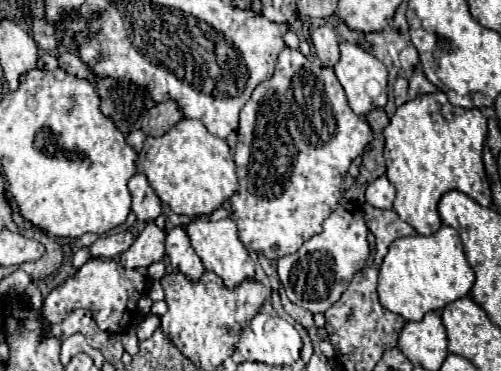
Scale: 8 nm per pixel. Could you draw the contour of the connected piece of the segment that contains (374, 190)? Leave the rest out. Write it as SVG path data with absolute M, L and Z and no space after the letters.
M380 176L366 188L366 202L374 208L392 208L392 202L396 198L396 188L390 184L386 176Z

